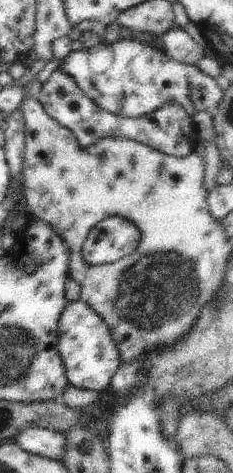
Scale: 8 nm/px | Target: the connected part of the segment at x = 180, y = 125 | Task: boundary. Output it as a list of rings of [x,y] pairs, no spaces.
[[[59,71],[52,73],[49,79],[42,83],[36,100],[40,102],[48,116],[74,132],[82,147],[90,146],[104,137],[118,137],[141,142],[167,155],[185,157],[192,152],[199,140],[192,117],[179,104],[165,104],[148,116],[138,118],[118,116],[103,111],[78,88],[71,76]]]

